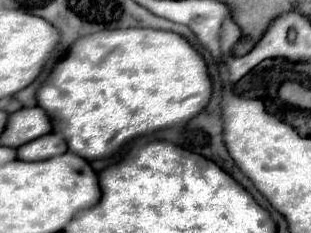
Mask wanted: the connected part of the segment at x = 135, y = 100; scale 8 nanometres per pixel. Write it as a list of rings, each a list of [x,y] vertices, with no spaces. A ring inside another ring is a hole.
[[[124,29],[78,39],[68,57],[56,63],[36,97],[38,105],[48,111],[54,131],[64,135],[68,151],[96,161],[110,159],[124,145],[142,135],[176,127],[196,117],[212,97],[212,81],[204,57],[182,35],[158,29]]]

